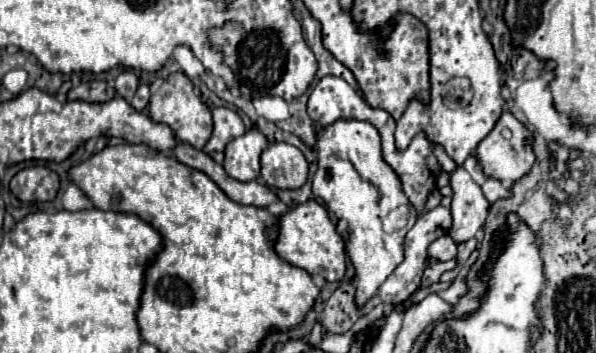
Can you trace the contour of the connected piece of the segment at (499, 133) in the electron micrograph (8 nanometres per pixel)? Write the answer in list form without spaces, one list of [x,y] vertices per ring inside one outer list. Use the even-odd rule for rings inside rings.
[[[504,112],[502,118],[496,122],[494,130],[478,144],[476,148],[476,158],[480,160],[486,176],[496,178],[504,184],[514,184],[514,180],[520,180],[530,172],[534,166],[536,154],[534,154],[534,136],[532,132],[514,118],[512,112]]]

